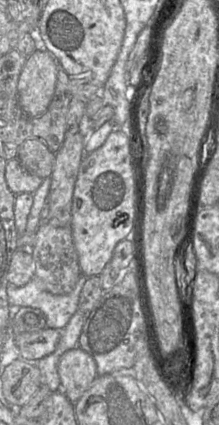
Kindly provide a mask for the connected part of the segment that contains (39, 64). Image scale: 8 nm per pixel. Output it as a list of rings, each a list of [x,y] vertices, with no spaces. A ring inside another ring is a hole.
[[[38,49],[27,57],[18,80],[18,101],[31,117],[47,110],[56,87],[59,64],[46,49]]]

